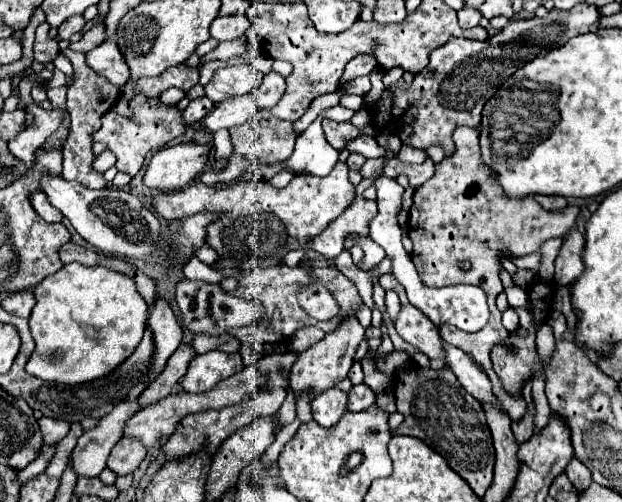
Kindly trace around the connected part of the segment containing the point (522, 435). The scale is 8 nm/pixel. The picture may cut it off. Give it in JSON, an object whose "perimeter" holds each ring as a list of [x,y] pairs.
{"perimeter":[[[531,405],[529,411],[527,411],[527,415],[525,415],[519,423],[513,423],[513,425],[511,425],[511,431],[513,431],[513,435],[515,435],[515,441],[517,441],[519,445],[531,439],[531,435],[533,435],[533,417],[535,417],[535,409],[533,409],[533,405]]]}

